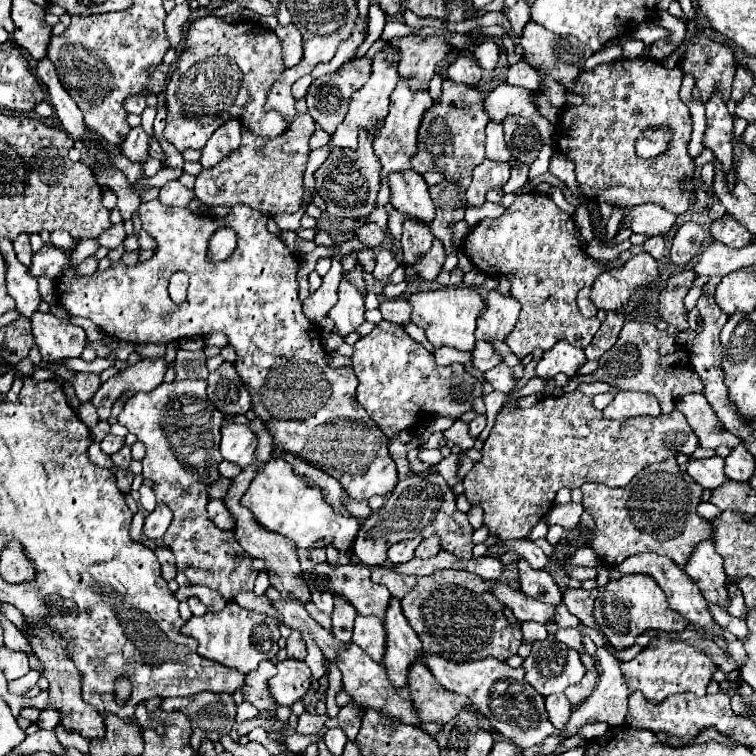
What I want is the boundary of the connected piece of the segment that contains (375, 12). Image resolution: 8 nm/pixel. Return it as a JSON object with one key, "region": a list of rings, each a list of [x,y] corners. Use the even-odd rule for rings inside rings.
{"region":[[[377,4],[370,5],[368,17],[370,20],[368,26],[369,34],[365,42],[359,46],[357,57],[363,57],[368,52],[372,44],[380,37],[386,23],[386,15]]]}

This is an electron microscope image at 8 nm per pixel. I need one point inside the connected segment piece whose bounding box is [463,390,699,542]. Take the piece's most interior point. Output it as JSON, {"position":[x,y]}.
{"position":[561,441]}

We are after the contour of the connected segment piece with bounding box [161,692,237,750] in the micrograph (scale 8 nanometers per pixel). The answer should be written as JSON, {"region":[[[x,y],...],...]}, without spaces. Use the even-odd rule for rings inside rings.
{"region":[[[201,692],[189,698],[165,698],[161,702],[161,708],[165,712],[179,710],[187,714],[193,728],[189,746],[195,750],[199,750],[205,738],[217,742],[221,736],[229,734],[235,726],[237,716],[237,704],[233,702],[233,696],[213,692]]]}

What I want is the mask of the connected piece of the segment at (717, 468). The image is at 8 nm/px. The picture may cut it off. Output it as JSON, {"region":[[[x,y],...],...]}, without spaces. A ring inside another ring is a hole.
{"region":[[[713,456],[713,458],[707,458],[707,460],[689,458],[687,474],[689,474],[703,490],[715,490],[715,488],[723,486],[723,482],[727,480],[723,468],[725,468],[725,460],[721,460],[719,456]]]}

